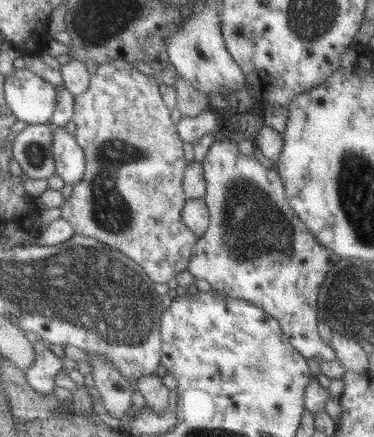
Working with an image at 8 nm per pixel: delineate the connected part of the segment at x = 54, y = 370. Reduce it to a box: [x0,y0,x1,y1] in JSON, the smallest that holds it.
[25,339,65,396]

